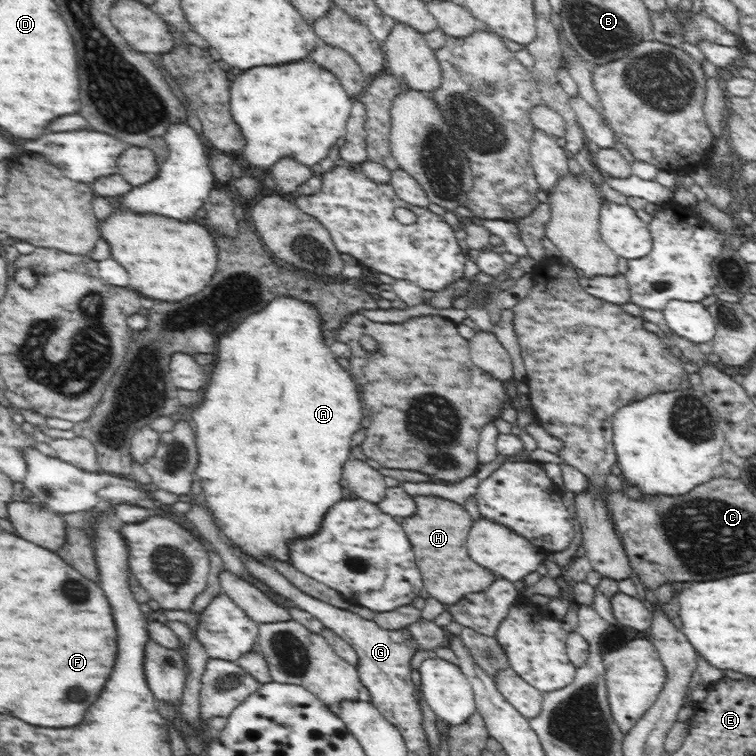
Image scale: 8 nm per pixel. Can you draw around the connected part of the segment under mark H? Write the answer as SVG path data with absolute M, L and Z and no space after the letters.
M436 495L413 496L413 499L416 512L409 517L400 517L397 521L415 552L415 561L423 578L423 589L444 603L444 606L456 604L470 593L485 591L497 576L478 566L468 554L467 537L473 520L463 505Z

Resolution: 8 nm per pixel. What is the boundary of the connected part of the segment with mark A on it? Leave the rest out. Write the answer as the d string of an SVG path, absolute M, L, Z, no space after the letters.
M280 295L276 297L264 307L264 312L254 312L254 314L250 314L242 324L238 324L232 332L228 332L228 334L222 336L222 340L218 340L218 354L215 356L216 364L212 364L212 366L209 367L212 368L212 374L210 374L210 382L208 382L208 386L206 386L204 398L202 402L194 408L194 411L189 414L192 417L192 422L194 422L195 443L199 455L199 462L192 477L197 478L201 482L202 490L204 490L203 500L205 506L208 508L209 514L214 515L214 519L216 519L219 527L219 532L221 536L226 537L226 542L228 542L229 546L232 546L236 552L242 553L242 555L250 555L250 557L254 557L254 559L258 561L265 561L268 556L274 556L274 558L278 558L278 560L289 562L289 544L291 540L302 539L317 534L322 526L324 515L329 511L329 507L333 507L339 500L347 497L347 492L338 482L343 478L344 465L352 458L352 447L350 446L352 446L352 435L360 430L360 423L363 419L362 402L360 402L358 392L356 392L356 390L358 390L357 386L354 384L354 380L352 380L349 371L340 365L339 359L332 353L329 347L330 341L324 342L324 339L324 335L322 335L322 325L320 325L320 313L318 313L318 309L316 309L314 305L296 299L296 297L290 297L290 295Z

